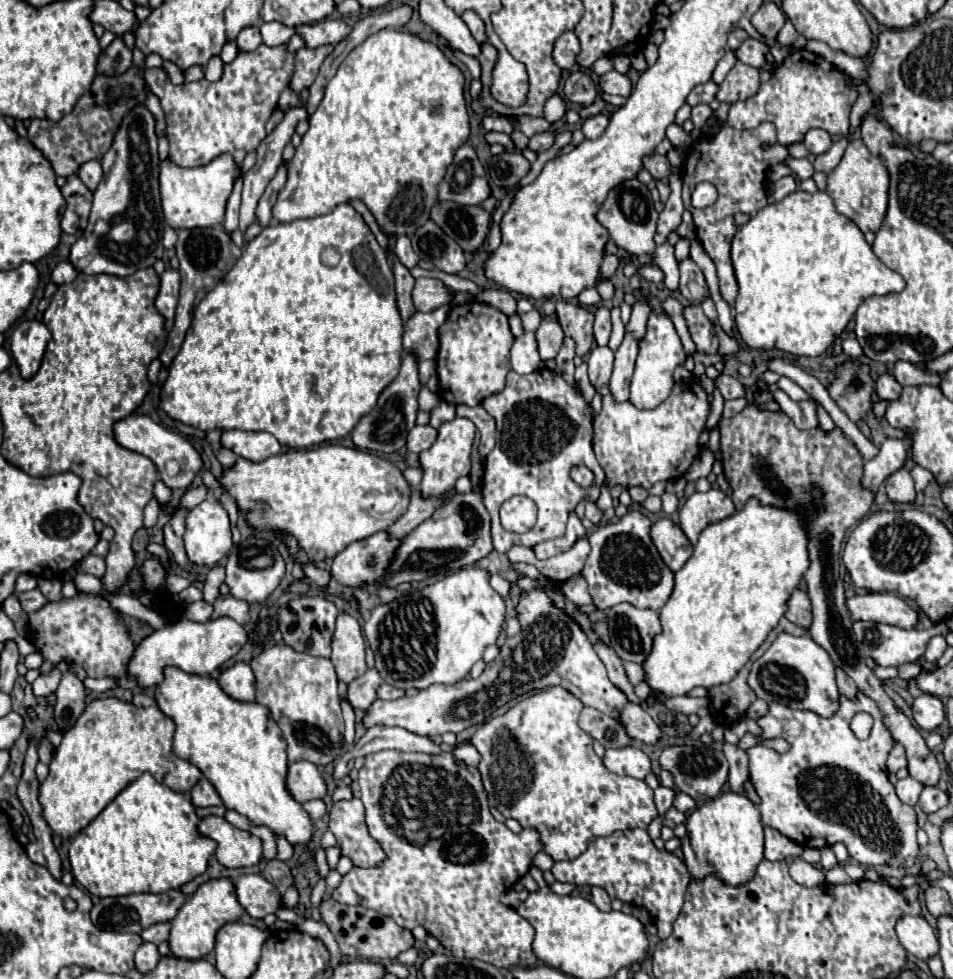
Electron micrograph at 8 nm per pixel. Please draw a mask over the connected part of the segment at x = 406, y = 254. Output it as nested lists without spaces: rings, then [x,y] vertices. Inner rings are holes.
[[[400,236],[400,238],[396,240],[394,252],[396,252],[398,260],[400,260],[408,270],[418,264],[418,256],[414,254],[414,250],[412,250],[412,246],[410,246],[410,240],[408,240],[406,236]]]

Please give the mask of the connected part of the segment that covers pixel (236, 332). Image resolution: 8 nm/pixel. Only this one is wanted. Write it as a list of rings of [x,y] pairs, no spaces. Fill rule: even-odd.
[[[340,204],[334,212],[324,214],[324,216],[294,220],[290,224],[268,226],[254,240],[248,242],[242,256],[232,266],[232,270],[224,276],[224,280],[220,280],[220,284],[216,284],[216,288],[208,292],[208,296],[204,296],[204,300],[196,306],[190,330],[186,332],[184,344],[178,356],[172,360],[170,370],[168,370],[170,374],[160,390],[160,408],[172,420],[184,422],[204,432],[210,432],[210,430],[270,432],[272,436],[276,436],[276,440],[282,446],[288,446],[288,448],[310,448],[314,444],[340,440],[354,430],[360,418],[364,418],[366,414],[374,410],[380,392],[396,378],[400,360],[402,360],[402,332],[404,332],[404,324],[396,308],[392,268],[388,260],[384,258],[384,250],[378,246],[374,234],[370,232],[362,216],[350,204]],[[328,246],[336,248],[342,256],[336,266],[324,266],[320,260],[320,254]]]

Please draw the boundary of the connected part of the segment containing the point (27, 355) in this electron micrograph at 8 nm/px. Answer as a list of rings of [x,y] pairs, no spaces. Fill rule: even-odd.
[[[24,320],[14,328],[10,336],[10,350],[24,378],[30,378],[38,370],[50,338],[48,326],[38,320]]]

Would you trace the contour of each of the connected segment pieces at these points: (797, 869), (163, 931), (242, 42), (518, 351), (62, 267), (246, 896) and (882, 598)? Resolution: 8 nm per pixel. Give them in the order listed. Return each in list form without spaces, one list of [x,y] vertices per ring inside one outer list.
[[[794,858],[792,866],[790,866],[790,875],[802,886],[824,884],[824,874],[820,870],[816,870],[810,863],[804,862],[802,858]]]
[[[154,924],[150,928],[146,928],[140,936],[144,942],[152,942],[152,944],[160,944],[160,942],[166,942],[168,940],[168,934],[170,934],[170,924]]]
[[[258,26],[244,28],[244,30],[238,34],[236,44],[238,44],[238,50],[240,50],[240,52],[254,52],[254,50],[262,44],[262,38],[260,38],[260,30],[258,30]]]
[[[524,332],[522,336],[518,336],[514,340],[510,358],[512,358],[512,370],[516,370],[518,374],[530,374],[538,370],[542,360],[540,354],[536,352],[536,334]]]
[[[62,262],[62,264],[58,264],[58,266],[54,268],[54,272],[52,272],[52,282],[54,282],[54,284],[68,284],[68,282],[72,282],[76,276],[78,276],[76,268],[72,268],[70,262]]]
[[[240,874],[234,886],[240,906],[252,918],[264,918],[280,908],[280,892],[262,874]]]
[[[868,592],[846,600],[852,620],[884,622],[898,628],[912,630],[918,626],[918,612],[894,592]]]

